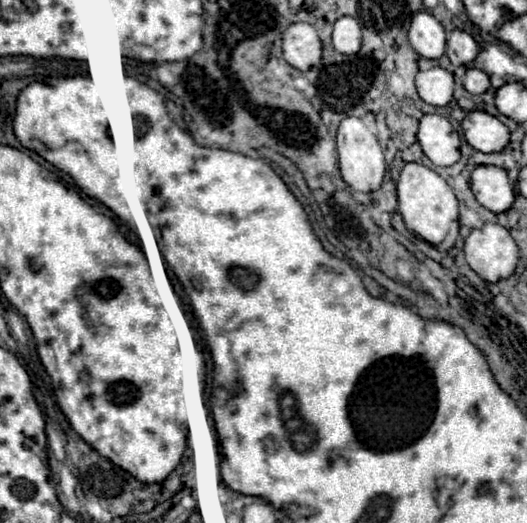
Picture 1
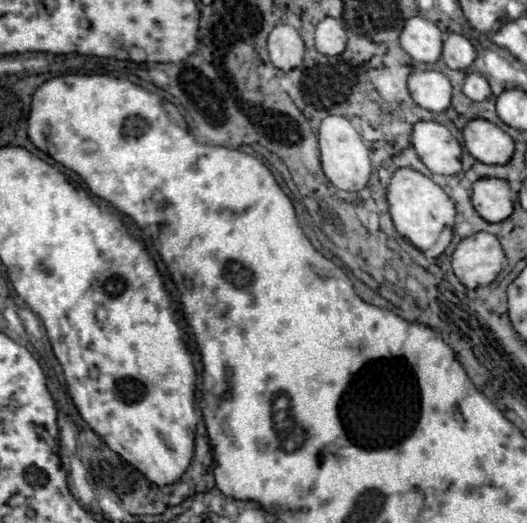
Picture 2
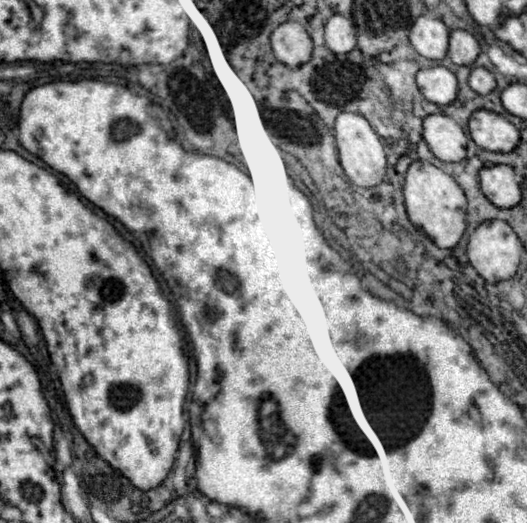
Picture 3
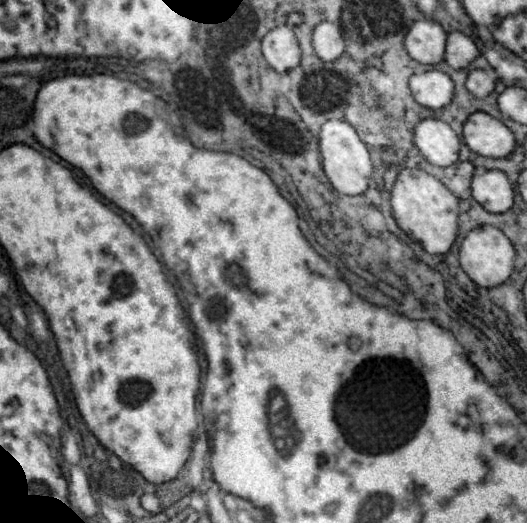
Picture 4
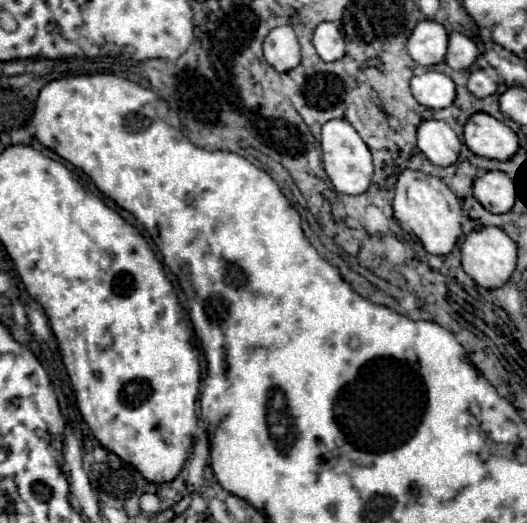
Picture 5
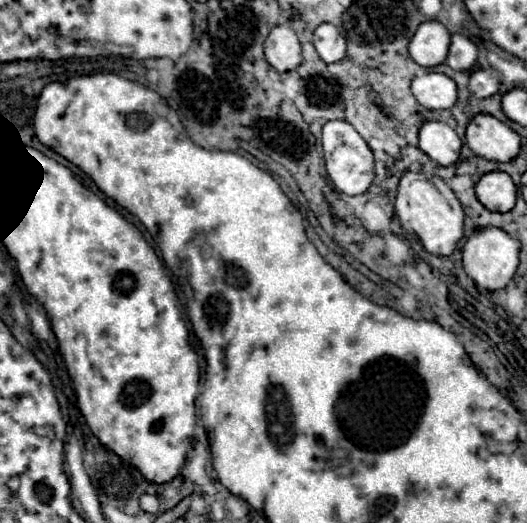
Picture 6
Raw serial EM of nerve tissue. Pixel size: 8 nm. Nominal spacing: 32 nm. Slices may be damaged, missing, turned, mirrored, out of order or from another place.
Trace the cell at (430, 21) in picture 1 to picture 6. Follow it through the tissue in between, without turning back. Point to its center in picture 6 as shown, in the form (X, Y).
(430, 46)

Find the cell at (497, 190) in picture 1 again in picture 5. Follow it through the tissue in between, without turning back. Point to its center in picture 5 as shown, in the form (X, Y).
(495, 191)

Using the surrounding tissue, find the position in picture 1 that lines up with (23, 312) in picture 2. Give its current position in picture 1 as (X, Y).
(9, 314)

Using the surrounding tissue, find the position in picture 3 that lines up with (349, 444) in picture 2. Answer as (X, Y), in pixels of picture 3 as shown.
(346, 450)

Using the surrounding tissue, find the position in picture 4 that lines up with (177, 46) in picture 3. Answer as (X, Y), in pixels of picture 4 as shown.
(181, 44)

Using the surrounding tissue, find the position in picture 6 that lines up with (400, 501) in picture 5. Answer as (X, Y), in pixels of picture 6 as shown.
(400, 501)

